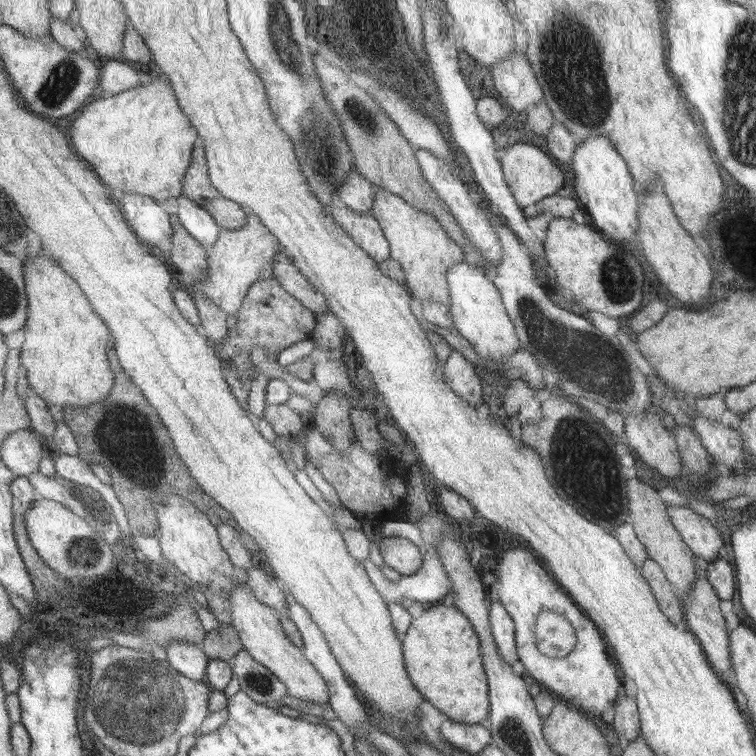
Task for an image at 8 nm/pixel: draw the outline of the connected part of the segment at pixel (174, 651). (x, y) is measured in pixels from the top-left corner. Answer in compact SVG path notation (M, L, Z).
M173 640L165 652L167 652L167 660L171 662L171 666L175 666L181 674L193 680L205 682L211 656L207 656L207 652L199 644Z

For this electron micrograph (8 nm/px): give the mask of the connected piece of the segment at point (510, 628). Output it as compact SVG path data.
M503 602L491 604L491 622L493 622L493 636L497 638L497 646L505 660L515 666L517 676L527 676L527 668L521 662L519 646L517 646L517 622L511 618L509 610L503 606Z

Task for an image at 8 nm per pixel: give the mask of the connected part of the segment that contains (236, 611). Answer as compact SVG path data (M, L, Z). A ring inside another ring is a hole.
M243 580L241 586L237 586L231 594L225 594L231 598L231 618L233 618L233 626L239 630L243 646L247 652L251 652L251 656L255 660L259 660L261 664L265 664L273 674L277 674L289 688L289 698L291 700L305 700L309 704L317 704L317 706L327 706L331 702L331 686L327 682L327 678L321 674L321 670L307 658L307 652L299 646L295 646L291 642L291 638L285 632L285 626L281 622L281 618L277 616L277 610L273 610L271 606L263 604L255 592L251 590L251 586Z

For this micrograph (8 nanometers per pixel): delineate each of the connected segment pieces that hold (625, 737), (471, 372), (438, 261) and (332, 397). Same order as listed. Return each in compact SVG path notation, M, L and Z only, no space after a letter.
M625 696L625 698L621 698L621 702L617 702L613 726L615 726L615 732L621 738L623 746L631 744L643 736L643 724L641 724L639 714L641 712L639 712L637 698Z
M455 350L445 364L445 376L453 392L459 394L471 408L479 408L483 404L483 380L477 374L479 364L467 360L459 350Z
M377 188L377 202L375 208L371 210L375 214L375 218L381 222L385 236L389 238L391 246L393 246L393 254L391 260L401 264L403 272L405 272L405 286L413 292L415 298L429 302L443 302L451 308L451 284L449 284L449 270L453 266L459 266L465 262L465 250L461 244L457 244L449 232L443 228L443 224L427 212L417 210L415 206L411 206L405 198L387 192L387 190L379 190Z
M329 390L313 412L313 424L321 430L325 440L329 440L339 450L349 450L357 440L351 424L353 408L355 406L351 406L345 394L339 390Z

